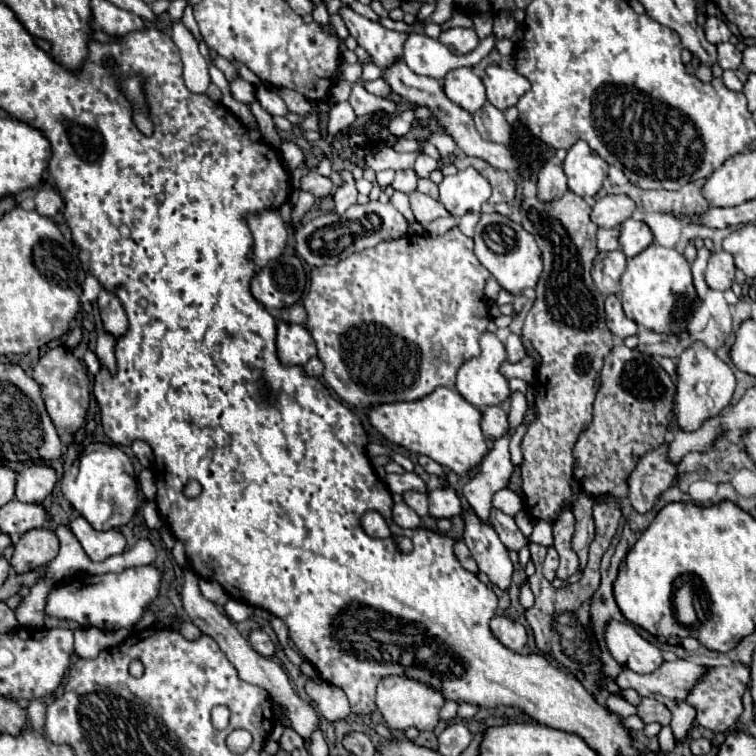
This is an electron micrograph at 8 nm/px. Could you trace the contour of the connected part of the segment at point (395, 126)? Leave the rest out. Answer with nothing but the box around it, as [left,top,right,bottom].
[388,109,414,137]

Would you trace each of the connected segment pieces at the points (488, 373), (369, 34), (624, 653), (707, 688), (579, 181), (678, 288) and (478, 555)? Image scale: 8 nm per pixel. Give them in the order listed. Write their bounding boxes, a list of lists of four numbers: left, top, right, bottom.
[[456,331,512,409],[340,5,408,67],[606,621,664,673],[688,663,750,731],[562,141,608,197],[620,243,698,337],[464,513,512,591]]

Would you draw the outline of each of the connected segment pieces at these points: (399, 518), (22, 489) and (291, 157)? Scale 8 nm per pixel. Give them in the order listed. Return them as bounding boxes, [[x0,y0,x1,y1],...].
[[392,501,422,529],[16,463,56,503],[278,141,304,171]]

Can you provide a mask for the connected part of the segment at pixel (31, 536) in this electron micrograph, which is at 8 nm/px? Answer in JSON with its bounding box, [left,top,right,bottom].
[10,529,58,573]

